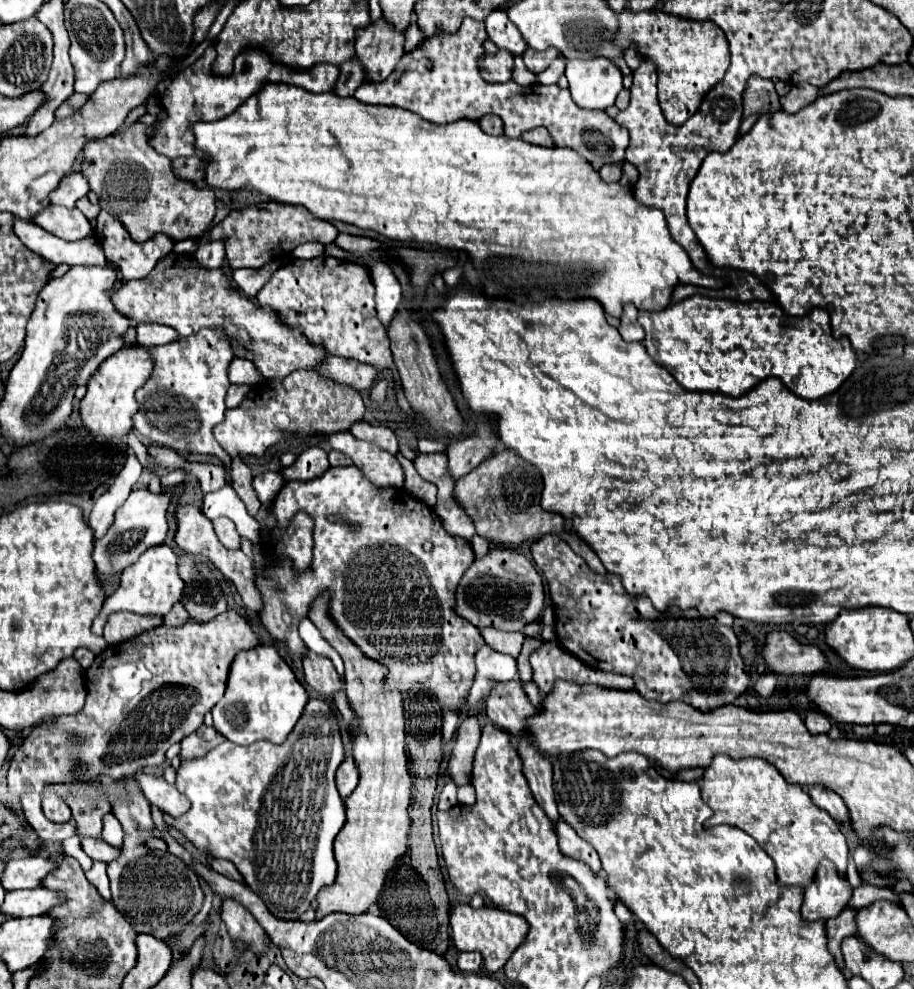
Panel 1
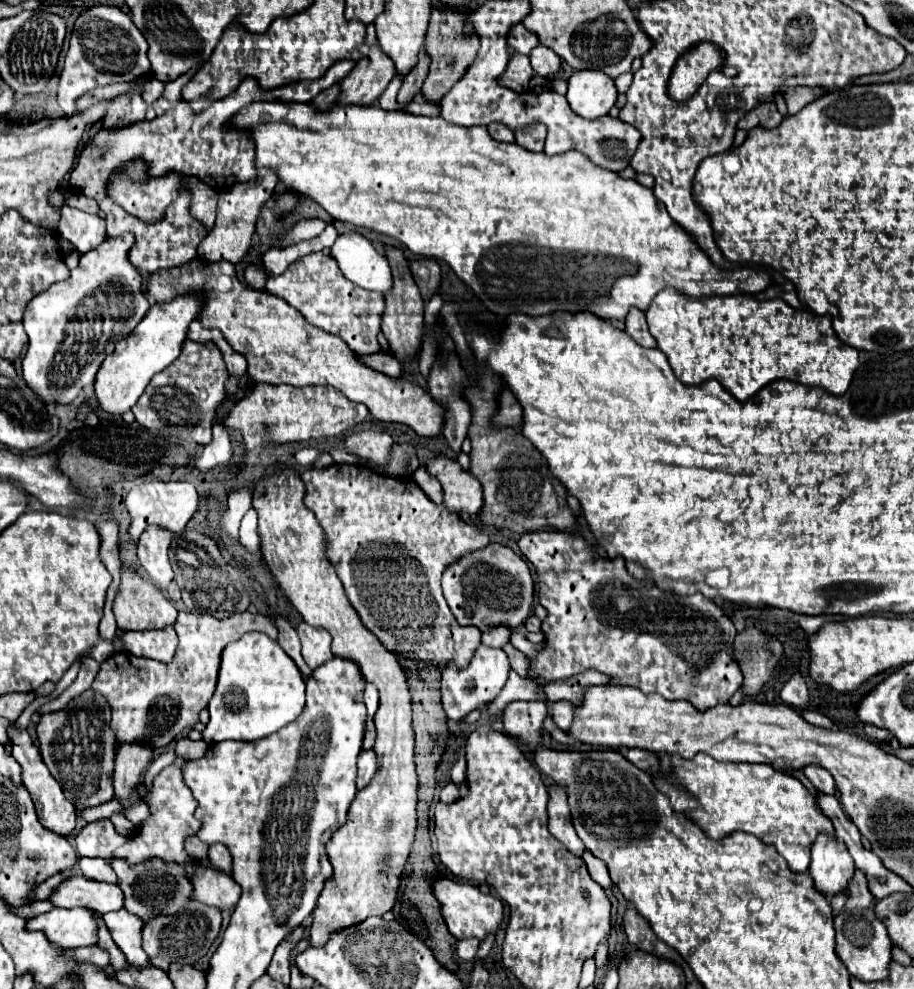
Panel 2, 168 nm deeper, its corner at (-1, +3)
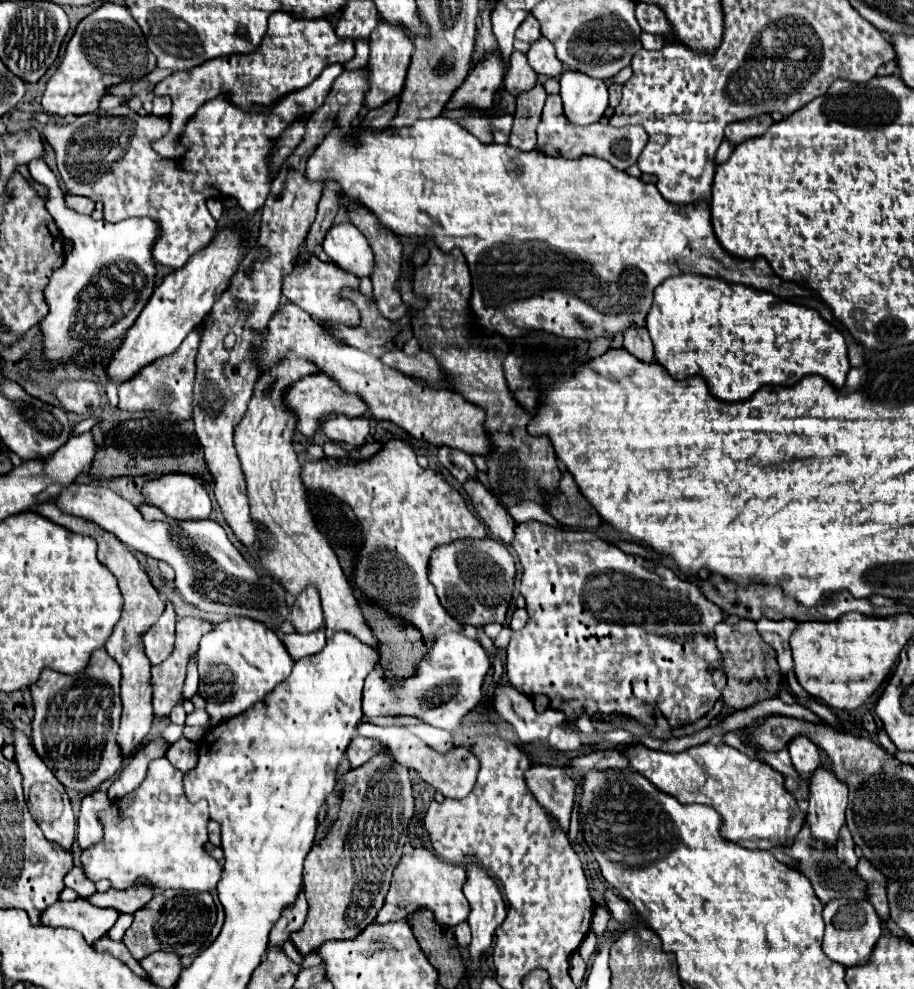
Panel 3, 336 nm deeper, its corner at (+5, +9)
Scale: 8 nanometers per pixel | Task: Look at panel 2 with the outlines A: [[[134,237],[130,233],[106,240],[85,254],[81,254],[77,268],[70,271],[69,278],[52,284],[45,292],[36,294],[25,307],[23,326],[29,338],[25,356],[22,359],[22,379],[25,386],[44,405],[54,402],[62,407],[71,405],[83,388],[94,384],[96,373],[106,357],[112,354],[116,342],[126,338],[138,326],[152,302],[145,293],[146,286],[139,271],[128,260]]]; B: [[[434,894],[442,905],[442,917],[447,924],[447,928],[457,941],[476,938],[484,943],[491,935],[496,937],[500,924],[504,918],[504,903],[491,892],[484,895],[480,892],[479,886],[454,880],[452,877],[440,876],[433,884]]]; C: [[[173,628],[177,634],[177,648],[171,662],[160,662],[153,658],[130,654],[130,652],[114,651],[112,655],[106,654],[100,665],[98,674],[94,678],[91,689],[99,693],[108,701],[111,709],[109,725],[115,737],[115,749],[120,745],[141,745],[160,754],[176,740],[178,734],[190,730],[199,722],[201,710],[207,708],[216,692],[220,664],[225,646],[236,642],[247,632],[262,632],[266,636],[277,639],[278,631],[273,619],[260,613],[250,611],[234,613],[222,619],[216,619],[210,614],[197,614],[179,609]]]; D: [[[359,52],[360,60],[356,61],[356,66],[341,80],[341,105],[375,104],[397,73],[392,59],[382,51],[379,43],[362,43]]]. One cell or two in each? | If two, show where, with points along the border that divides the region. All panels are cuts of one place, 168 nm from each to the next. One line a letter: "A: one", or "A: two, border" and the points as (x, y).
A: one
B: one
C: one
D: one

